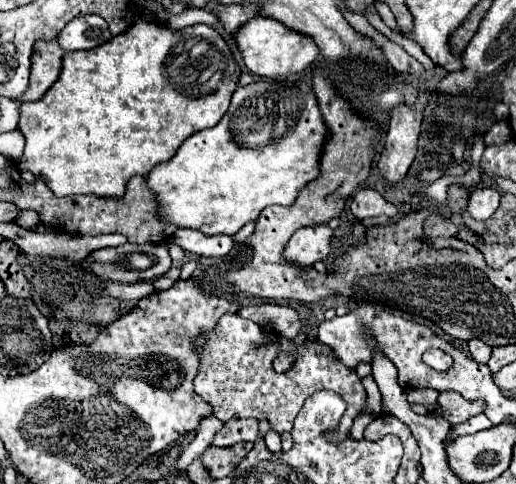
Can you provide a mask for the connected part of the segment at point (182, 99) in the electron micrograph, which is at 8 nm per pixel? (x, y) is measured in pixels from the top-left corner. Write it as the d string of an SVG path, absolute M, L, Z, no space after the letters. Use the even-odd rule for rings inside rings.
M136 17L124 34L114 36L106 44L92 50L66 52L60 78L50 90L40 100L20 106L18 130L26 138L26 148L18 168L44 180L56 196L94 194L120 198L132 176L148 176L158 162L170 160L188 136L220 122L230 106L238 78L240 68L228 44L212 26L196 24L170 30Z

